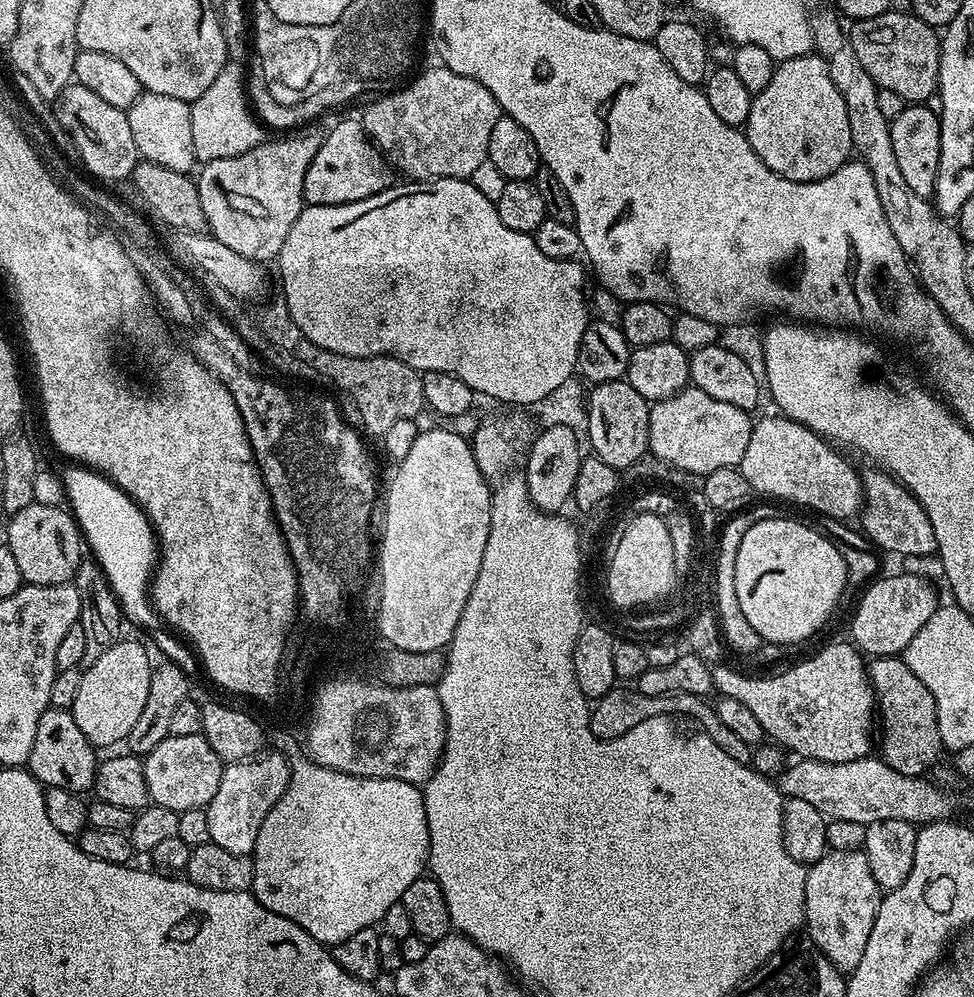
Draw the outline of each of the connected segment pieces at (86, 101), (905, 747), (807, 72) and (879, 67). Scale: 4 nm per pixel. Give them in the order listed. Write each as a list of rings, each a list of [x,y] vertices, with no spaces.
[[[78,83],[68,84],[54,101],[56,120],[68,131],[80,160],[84,163],[83,171],[97,181],[127,181],[138,163],[138,153],[130,130],[127,111],[118,106],[110,106],[110,102],[98,98],[98,94],[86,90],[86,86]]]
[[[881,656],[875,657],[867,665],[868,678],[871,682],[874,704],[878,713],[878,724],[882,726],[882,734],[878,736],[878,752],[884,764],[907,777],[924,776],[927,769],[932,767],[944,754],[945,747],[941,740],[941,732],[937,728],[937,706],[934,696],[930,694],[926,684],[903,660],[903,657]]]
[[[817,54],[795,56],[789,60],[781,60],[774,70],[774,78],[766,85],[766,90],[755,93],[750,106],[750,118],[746,125],[746,135],[754,154],[774,170],[774,174],[782,174],[782,178],[790,178],[794,182],[814,182],[834,174],[842,165],[849,163],[853,155],[849,119],[846,116],[846,102],[834,81],[830,78],[830,70],[823,57]]]
[[[889,10],[874,18],[855,21],[849,27],[848,33],[852,42],[852,48],[863,66],[878,88],[886,90],[898,90],[906,102],[928,102],[935,97],[940,82],[940,42],[941,37],[937,29],[931,24],[922,22],[911,11],[898,12]]]

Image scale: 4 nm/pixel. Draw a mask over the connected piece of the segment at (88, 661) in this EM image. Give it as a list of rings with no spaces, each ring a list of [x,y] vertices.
[[[92,558],[80,561],[74,577],[76,589],[80,591],[80,618],[79,624],[86,633],[86,654],[82,654],[82,662],[65,672],[57,671],[50,680],[50,705],[54,708],[71,709],[74,697],[78,695],[78,686],[84,677],[84,669],[94,666],[98,658],[117,640],[121,639],[120,624],[125,623],[123,610],[120,609],[119,599],[111,589],[106,574]]]

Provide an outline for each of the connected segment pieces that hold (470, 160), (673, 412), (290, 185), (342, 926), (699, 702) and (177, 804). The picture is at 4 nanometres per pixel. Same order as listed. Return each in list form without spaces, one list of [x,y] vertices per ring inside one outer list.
[[[435,66],[424,72],[409,88],[389,91],[381,95],[362,115],[362,123],[368,139],[388,157],[389,164],[401,177],[412,182],[454,178],[466,180],[472,177],[474,170],[488,159],[490,134],[494,131],[494,122],[502,115],[498,102],[482,82],[469,76],[454,74],[454,70]]]
[[[691,386],[670,398],[655,401],[648,413],[648,452],[701,478],[714,470],[739,466],[750,443],[754,423],[745,409],[730,402],[718,402],[718,398],[710,398],[710,394]]]
[[[304,126],[301,132],[289,131],[281,140],[265,139],[263,143],[254,146],[248,153],[238,154],[237,157],[218,158],[217,160],[205,163],[200,169],[200,176],[196,180],[196,189],[198,190],[198,198],[202,202],[202,214],[206,214],[206,222],[208,223],[207,231],[218,238],[218,242],[223,242],[226,246],[230,246],[230,250],[235,250],[238,254],[242,254],[251,260],[261,262],[275,261],[279,257],[282,250],[282,242],[286,242],[286,234],[290,234],[290,226],[294,226],[294,222],[298,218],[300,211],[305,208],[304,203],[304,179],[306,178],[306,170],[310,170],[310,162],[314,162],[314,154],[318,154],[322,132],[312,128],[316,126]]]
[[[311,762],[303,763],[291,765],[292,776],[288,779],[288,788],[258,830],[256,851],[251,855],[253,882],[250,891],[258,902],[262,902],[262,906],[266,906],[266,910],[274,910],[276,916],[290,918],[290,922],[298,925],[300,931],[304,932],[309,940],[315,940],[320,946],[331,946],[338,942],[346,942],[346,938],[350,938],[350,934],[355,934],[357,930],[366,930],[379,925],[384,919],[386,910],[403,901],[406,886],[410,886],[410,882],[419,880],[425,871],[428,854],[428,823],[424,809],[424,794],[417,785],[410,782],[347,776],[344,772],[323,768]]]
[[[617,686],[612,688],[591,707],[589,720],[591,732],[600,740],[613,740],[621,737],[638,726],[639,723],[649,718],[660,716],[678,716],[678,714],[689,714],[696,722],[702,724],[703,735],[708,736],[718,746],[731,749],[734,744],[731,732],[723,727],[721,719],[718,718],[715,705],[707,698],[689,691],[674,691],[666,695],[646,695],[630,686]]]
[[[202,734],[168,736],[158,742],[143,761],[149,801],[178,813],[195,808],[207,809],[218,790],[218,782],[222,782],[225,765],[218,754],[214,754],[214,746],[210,746]]]

